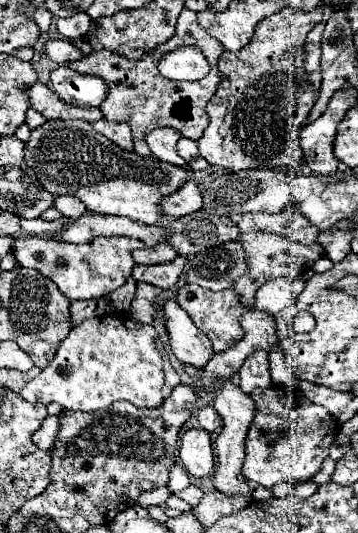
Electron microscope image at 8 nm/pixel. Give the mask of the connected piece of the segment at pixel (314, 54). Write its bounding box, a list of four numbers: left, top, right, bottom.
[306,21,324,95]

